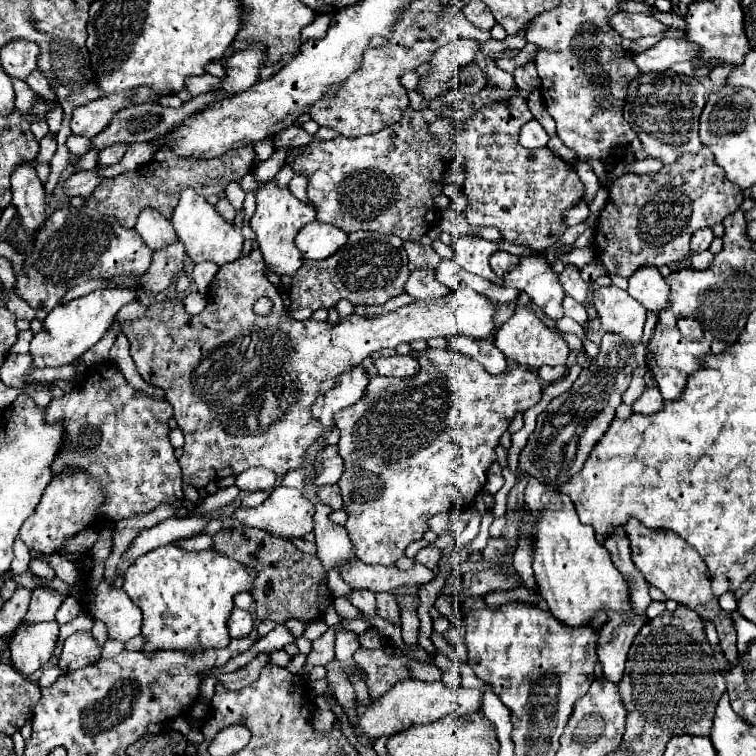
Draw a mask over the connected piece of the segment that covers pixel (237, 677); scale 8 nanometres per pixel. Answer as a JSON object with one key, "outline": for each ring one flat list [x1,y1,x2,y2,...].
{"outline":[[260,652,250,660,250,664,246,664,238,672,222,674,222,678,218,678,218,682,228,686,228,690,240,690,240,688,248,686,250,682,254,682,258,678,258,674,262,672,262,666,266,666,266,664,270,664,270,654,268,652]]}

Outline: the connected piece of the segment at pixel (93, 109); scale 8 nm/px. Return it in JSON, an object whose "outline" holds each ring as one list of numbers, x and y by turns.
{"outline":[[122,94,116,96,104,96,98,98,90,104,78,106,72,112,72,120,70,120,70,128,74,134,78,136,86,136,86,138,94,138,96,134,100,134,112,120,112,116,120,110,124,110,126,106,132,106,130,102,126,102,126,98,122,98]]}

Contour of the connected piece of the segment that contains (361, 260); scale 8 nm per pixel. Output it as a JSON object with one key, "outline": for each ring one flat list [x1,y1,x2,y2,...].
{"outline":[[354,232,334,256,326,260,306,260,294,276,284,276,280,296,292,318,306,320,314,310,332,308,342,298,356,306,382,306,386,300,404,292,408,276,410,270,404,242,398,236]]}

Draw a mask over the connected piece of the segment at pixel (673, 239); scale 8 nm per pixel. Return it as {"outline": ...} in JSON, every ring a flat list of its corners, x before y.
{"outline":[[706,146,698,150,698,154,682,154,678,162,662,166,658,174,626,174,610,184,608,194,608,202,600,212,598,224,594,228,592,248,606,274,616,274,622,278,630,278,630,274,634,274,634,270,642,266,670,266,688,256,690,236,694,234,694,230,722,222,728,214,738,210,744,200,744,192,724,176,724,170,716,166,714,156,710,154,710,150,706,150]]}

